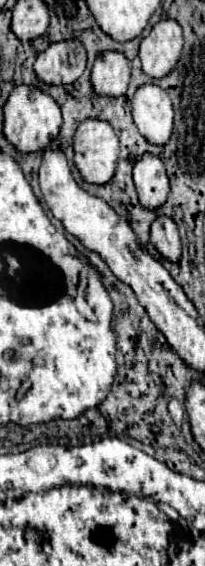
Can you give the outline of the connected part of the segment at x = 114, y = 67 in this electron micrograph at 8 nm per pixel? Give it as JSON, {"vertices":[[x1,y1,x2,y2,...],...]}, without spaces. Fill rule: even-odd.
{"vertices":[[105,51,101,53,91,69,91,85,99,97,121,97,129,85,131,67,123,53]]}

